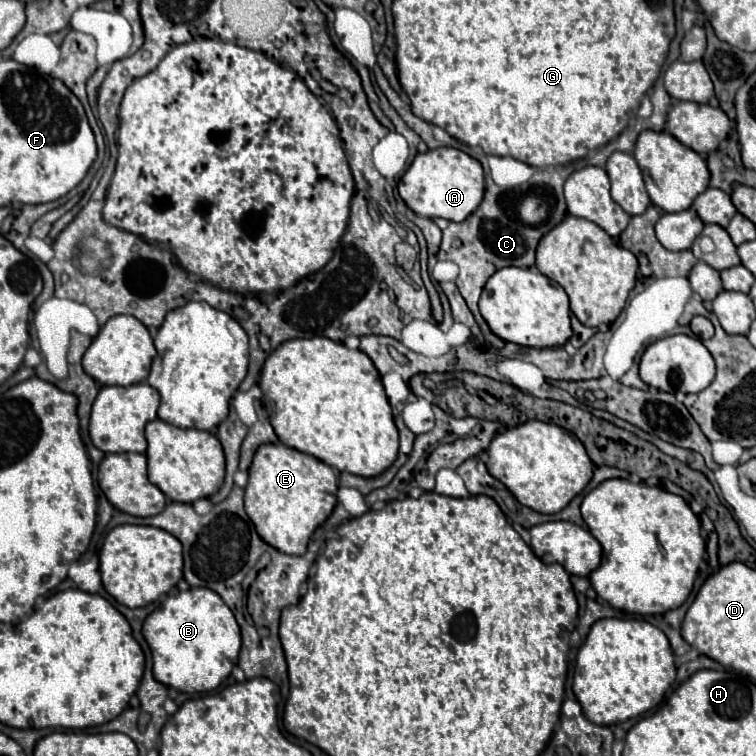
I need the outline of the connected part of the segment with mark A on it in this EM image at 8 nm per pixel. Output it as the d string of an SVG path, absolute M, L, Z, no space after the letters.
M439 147L427 153L419 153L411 167L401 177L397 191L401 199L407 203L411 211L429 219L449 219L449 221L463 221L477 205L481 203L485 191L483 167L477 159L469 157L467 153L451 147Z

